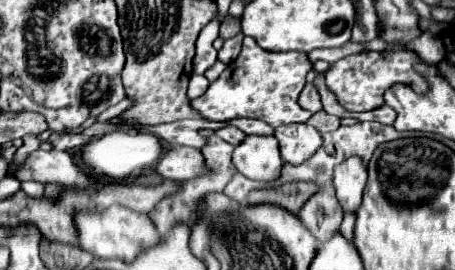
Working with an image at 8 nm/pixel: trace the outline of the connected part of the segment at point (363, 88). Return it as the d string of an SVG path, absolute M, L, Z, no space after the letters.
M393 50L393 52L367 52L367 54L353 54L339 62L335 62L329 72L325 72L325 84L335 94L337 102L349 112L369 112L385 104L383 94L393 84L407 84L415 92L425 94L429 92L429 82L415 70L415 64L423 62L417 52L411 50Z

